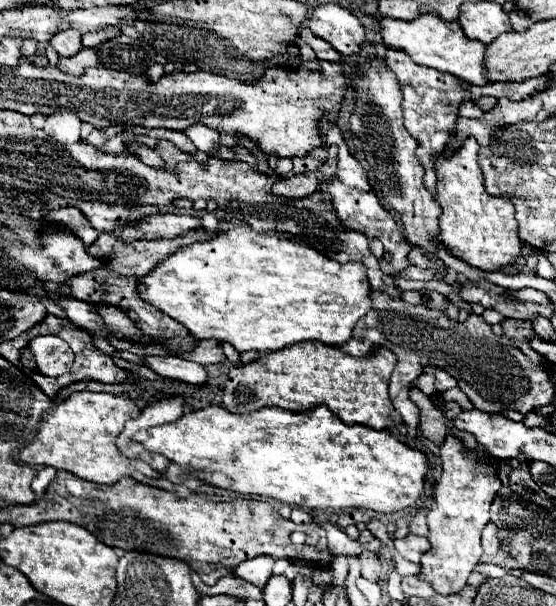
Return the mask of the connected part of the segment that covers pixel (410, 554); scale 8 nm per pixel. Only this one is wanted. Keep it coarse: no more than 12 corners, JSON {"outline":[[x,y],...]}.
{"outline":[[419,534],[395,540],[397,552],[409,562],[419,562],[429,540]]}

